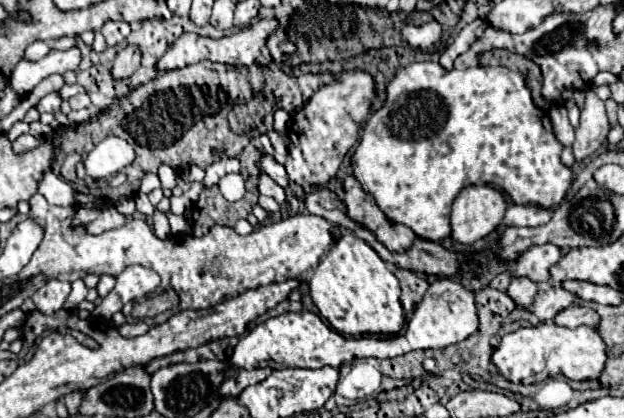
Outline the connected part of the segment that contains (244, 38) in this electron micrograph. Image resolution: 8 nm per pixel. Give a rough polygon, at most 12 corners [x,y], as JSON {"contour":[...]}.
{"contour":[[264,18],[221,39],[183,33],[157,71],[203,59],[250,66],[278,26]]}

